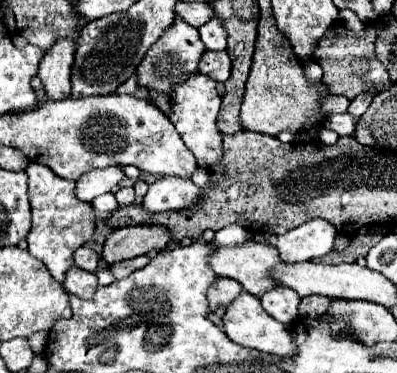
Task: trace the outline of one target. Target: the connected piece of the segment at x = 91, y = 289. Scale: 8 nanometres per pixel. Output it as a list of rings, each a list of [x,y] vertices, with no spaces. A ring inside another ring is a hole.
[[[75,266],[67,272],[67,278],[63,282],[63,288],[69,294],[75,294],[79,298],[93,298],[97,290],[97,276],[95,274],[85,274],[85,270],[75,270]]]

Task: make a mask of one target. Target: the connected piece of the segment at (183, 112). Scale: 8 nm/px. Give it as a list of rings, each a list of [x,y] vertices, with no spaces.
[[[191,74],[185,82],[173,86],[171,100],[169,100],[171,124],[181,134],[185,146],[195,154],[197,164],[207,170],[211,170],[215,164],[219,164],[221,156],[223,156],[223,144],[221,144],[223,134],[219,132],[219,128],[215,124],[217,114],[219,114],[219,106],[221,106],[221,96],[217,94],[215,84],[217,82],[205,74]]]

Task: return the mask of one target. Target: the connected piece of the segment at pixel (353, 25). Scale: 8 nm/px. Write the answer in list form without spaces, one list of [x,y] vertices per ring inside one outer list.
[[[343,10],[343,12],[339,14],[339,18],[343,20],[345,28],[349,28],[349,30],[353,30],[353,32],[361,32],[361,30],[365,28],[365,24],[363,24],[355,14],[351,14],[351,10]]]

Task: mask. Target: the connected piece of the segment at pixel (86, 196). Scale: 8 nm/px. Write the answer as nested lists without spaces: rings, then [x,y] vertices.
[[[109,166],[109,168],[97,168],[87,174],[83,174],[77,180],[75,194],[79,200],[91,202],[95,196],[105,194],[105,192],[115,192],[119,180],[125,176],[121,166]]]

